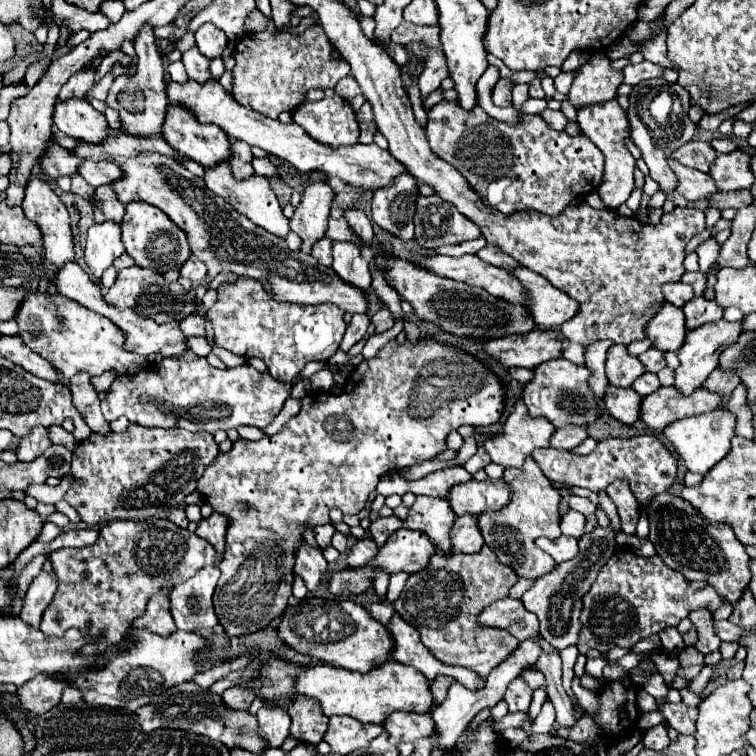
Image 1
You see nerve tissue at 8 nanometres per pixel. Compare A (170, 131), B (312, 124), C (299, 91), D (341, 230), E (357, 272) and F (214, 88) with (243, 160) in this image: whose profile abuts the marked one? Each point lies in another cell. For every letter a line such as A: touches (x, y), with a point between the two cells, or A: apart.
A: touches (230, 150)
B: apart
C: apart
D: apart
E: apart
F: touches (242, 141)

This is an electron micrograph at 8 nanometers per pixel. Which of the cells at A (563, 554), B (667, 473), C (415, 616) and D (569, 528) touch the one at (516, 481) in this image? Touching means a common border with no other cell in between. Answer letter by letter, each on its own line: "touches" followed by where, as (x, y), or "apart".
A: touches (544, 550)
B: touches (540, 469)
C: touches (501, 561)
D: touches (559, 525)

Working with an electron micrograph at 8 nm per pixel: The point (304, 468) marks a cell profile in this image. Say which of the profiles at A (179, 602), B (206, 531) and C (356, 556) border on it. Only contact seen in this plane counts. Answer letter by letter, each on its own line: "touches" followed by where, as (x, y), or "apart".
A: touches (213, 595)
B: touches (226, 530)
C: apart

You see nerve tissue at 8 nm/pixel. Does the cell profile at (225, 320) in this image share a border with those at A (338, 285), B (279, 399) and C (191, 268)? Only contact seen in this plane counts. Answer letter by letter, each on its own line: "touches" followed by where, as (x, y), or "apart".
A: touches (286, 302)
B: touches (279, 379)
C: apart

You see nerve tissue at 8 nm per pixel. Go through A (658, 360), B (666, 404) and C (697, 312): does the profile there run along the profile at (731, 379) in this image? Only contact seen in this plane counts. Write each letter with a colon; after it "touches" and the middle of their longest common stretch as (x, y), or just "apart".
A: apart
B: touches (714, 391)
C: apart

